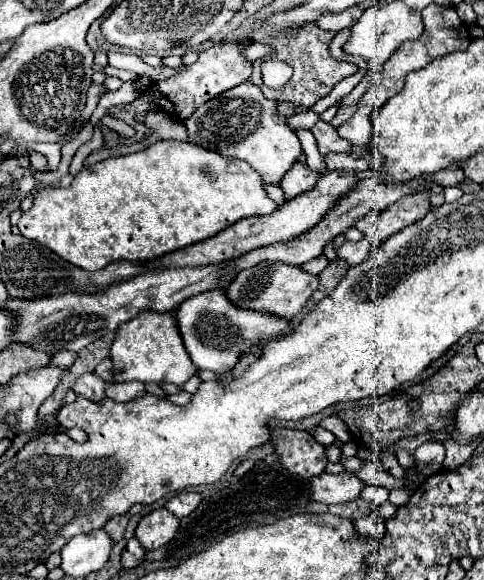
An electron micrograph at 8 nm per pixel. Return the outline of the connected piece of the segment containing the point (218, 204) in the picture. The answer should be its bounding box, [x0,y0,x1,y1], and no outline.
[17,140,277,270]

